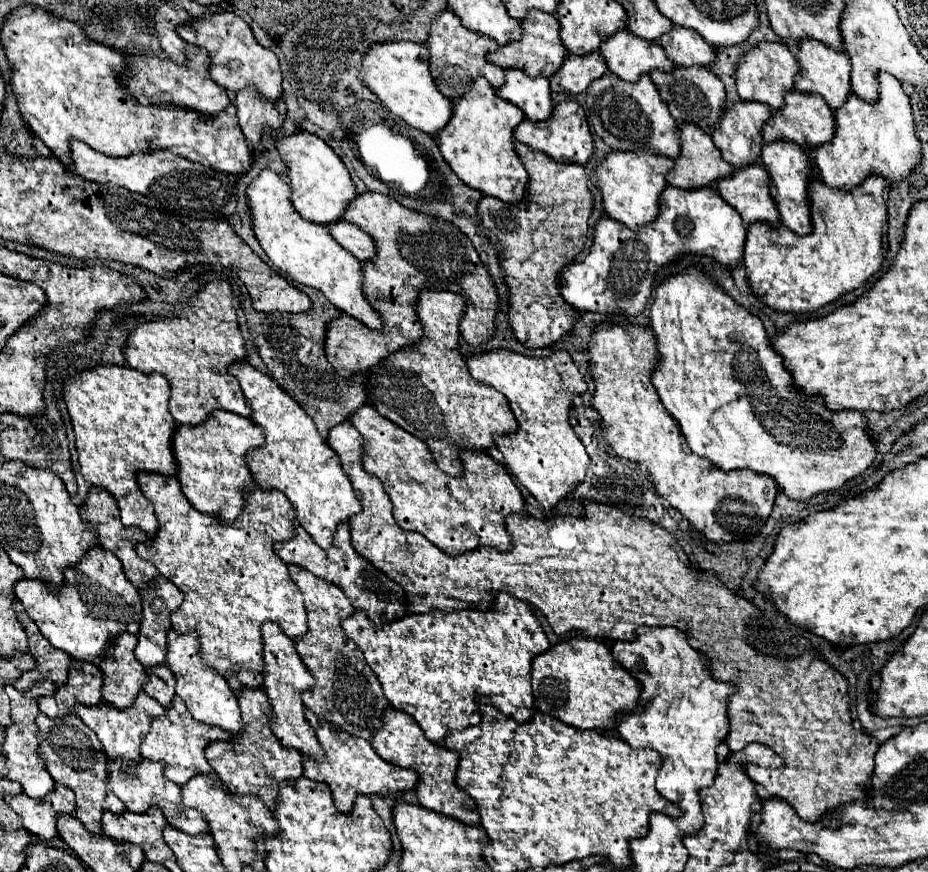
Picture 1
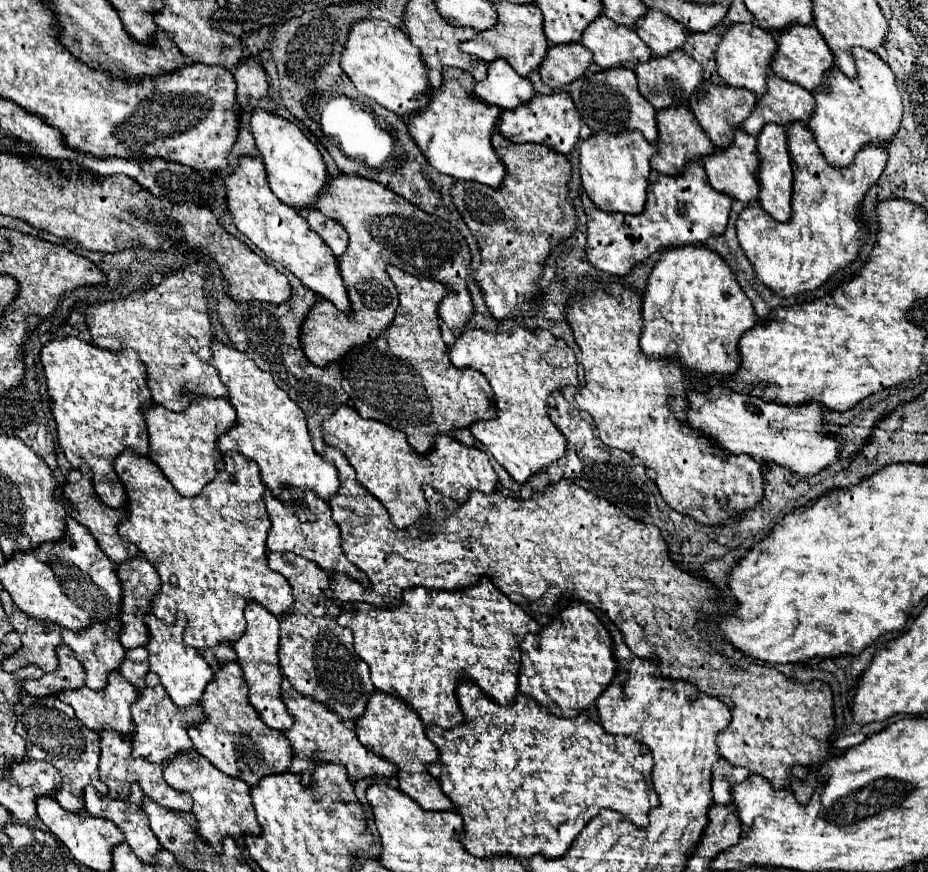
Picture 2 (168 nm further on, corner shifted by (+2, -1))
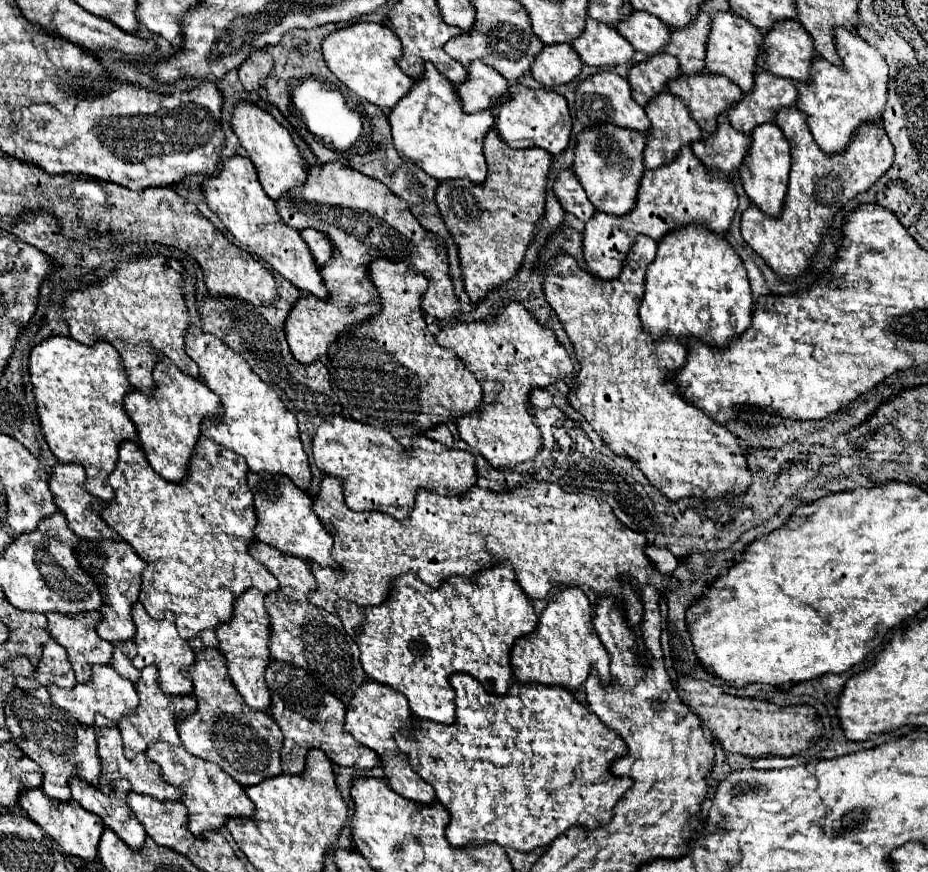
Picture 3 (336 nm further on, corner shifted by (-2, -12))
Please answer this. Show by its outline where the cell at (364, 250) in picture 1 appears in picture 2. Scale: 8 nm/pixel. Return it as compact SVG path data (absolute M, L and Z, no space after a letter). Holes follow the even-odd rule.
M308 210L308 226L324 240L324 244L332 250L334 256L342 254L348 246L348 234L344 228L340 228L338 222L328 220L324 214L320 214L320 210Z

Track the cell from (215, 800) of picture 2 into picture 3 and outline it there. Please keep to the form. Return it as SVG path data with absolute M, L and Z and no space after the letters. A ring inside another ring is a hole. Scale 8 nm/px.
M164 741L150 745L146 755L162 767L162 777L182 791L182 803L188 807L188 829L196 837L202 837L208 829L226 827L228 819L254 817L254 803L248 799L244 787L226 775L216 763L190 755L182 745L168 745Z

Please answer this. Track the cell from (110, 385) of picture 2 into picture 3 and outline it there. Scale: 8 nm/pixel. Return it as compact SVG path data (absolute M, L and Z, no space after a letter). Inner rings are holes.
M50 337L32 349L30 375L42 433L48 441L50 451L60 463L80 463L86 469L86 491L106 503L112 501L114 491L106 483L106 477L114 471L114 465L118 461L118 449L124 441L138 443L138 431L124 411L124 397L132 391L132 385L126 379L120 353L116 353L112 345L102 341L88 347L74 341L72 337Z

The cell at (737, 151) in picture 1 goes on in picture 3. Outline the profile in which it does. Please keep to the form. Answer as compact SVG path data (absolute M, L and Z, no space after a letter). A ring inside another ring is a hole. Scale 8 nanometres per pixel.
M700 73L696 77L684 75L668 87L676 97L684 99L690 117L704 133L714 133L718 127L718 115L726 115L728 109L744 97L740 87L728 77L712 73Z

